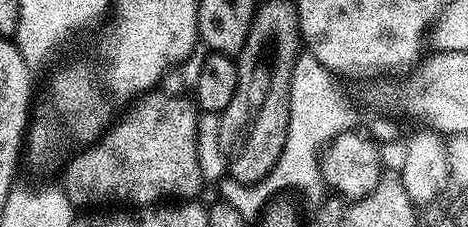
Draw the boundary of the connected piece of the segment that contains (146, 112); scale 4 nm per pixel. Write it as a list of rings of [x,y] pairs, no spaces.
[[[152,90],[133,104],[112,132],[101,135],[76,158],[75,164],[65,169],[62,191],[74,206],[104,206],[112,199],[125,200],[128,206],[156,206],[171,201],[171,196],[173,201],[188,202],[199,197],[200,187],[205,187],[196,149],[198,112],[193,101]]]

